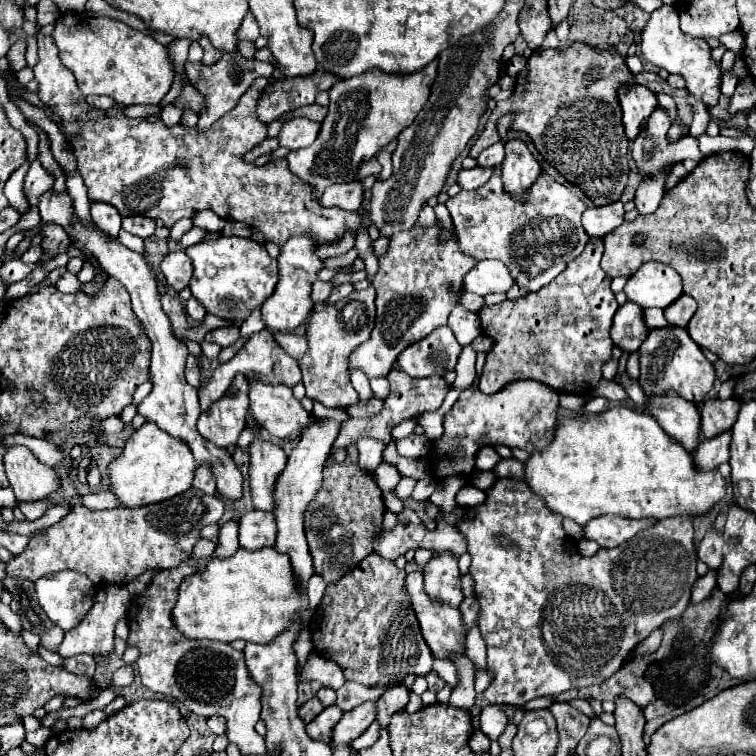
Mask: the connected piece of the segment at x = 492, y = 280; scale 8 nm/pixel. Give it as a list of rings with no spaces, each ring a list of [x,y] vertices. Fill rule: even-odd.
[[[479,260],[463,278],[463,290],[475,292],[479,296],[491,292],[507,292],[513,284],[515,280],[511,278],[509,270],[503,266],[503,262],[495,260]]]

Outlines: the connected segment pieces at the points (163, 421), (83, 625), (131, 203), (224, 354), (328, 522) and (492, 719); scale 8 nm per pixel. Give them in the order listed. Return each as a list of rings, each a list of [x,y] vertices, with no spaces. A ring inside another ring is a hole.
[[[51,190],[45,192],[39,198],[39,212],[41,212],[41,221],[39,225],[25,233],[25,237],[32,237],[39,231],[39,226],[47,222],[59,224],[65,230],[71,228],[71,238],[81,246],[81,250],[85,254],[93,254],[101,268],[105,270],[107,276],[117,278],[121,284],[125,284],[127,292],[131,294],[131,302],[133,302],[133,312],[137,314],[137,318],[143,322],[145,332],[153,344],[151,350],[151,382],[153,382],[153,390],[151,394],[137,406],[137,414],[141,414],[145,420],[155,422],[157,426],[161,426],[165,432],[173,434],[175,438],[183,440],[189,448],[191,454],[195,458],[195,462],[199,464],[211,464],[211,472],[215,476],[217,482],[217,490],[221,492],[221,496],[237,500],[241,498],[241,472],[235,466],[231,454],[227,450],[219,450],[217,446],[211,446],[211,442],[203,442],[203,436],[195,430],[197,426],[197,418],[201,414],[199,410],[199,398],[197,398],[197,390],[193,386],[187,384],[185,380],[185,358],[187,358],[187,346],[181,344],[173,332],[171,332],[171,322],[165,316],[165,312],[161,310],[161,302],[159,302],[159,292],[157,292],[157,282],[145,262],[145,258],[129,248],[125,248],[117,238],[107,238],[107,234],[103,234],[97,226],[93,226],[91,230],[87,230],[85,226],[79,226],[79,220],[75,218],[73,206],[71,206],[71,198],[69,194],[53,194]]]
[[[105,584],[103,590],[99,590],[93,606],[89,608],[89,612],[85,614],[85,618],[71,630],[65,632],[65,638],[59,646],[59,654],[63,658],[67,656],[75,656],[75,654],[93,654],[93,656],[103,656],[103,654],[109,654],[113,650],[113,630],[115,630],[115,624],[119,618],[123,618],[129,610],[129,604],[131,604],[131,598],[129,598],[129,592],[127,588],[122,584]]]
[[[37,34],[37,46],[39,46],[39,62],[33,68],[35,80],[39,82],[37,96],[41,102],[55,112],[61,122],[59,130],[65,136],[67,144],[71,146],[75,160],[77,160],[77,172],[81,174],[89,200],[91,202],[105,202],[115,206],[121,216],[149,216],[149,218],[161,218],[165,226],[173,226],[179,218],[191,218],[197,210],[213,210],[219,218],[245,222],[253,230],[259,230],[265,238],[265,242],[271,242],[275,246],[283,246],[293,236],[309,236],[319,244],[335,244],[343,240],[345,232],[351,230],[357,234],[359,226],[363,224],[363,214],[359,210],[347,212],[341,208],[323,208],[315,200],[311,200],[307,186],[297,180],[295,174],[291,174],[285,160],[277,164],[265,164],[265,166],[253,166],[245,164],[241,156],[261,144],[267,138],[267,128],[263,122],[255,118],[255,98],[259,98],[259,90],[267,86],[267,80],[255,80],[251,88],[241,96],[239,104],[227,112],[223,118],[219,118],[207,132],[199,132],[197,128],[185,130],[181,124],[175,128],[163,126],[161,120],[147,122],[145,118],[129,118],[123,112],[123,104],[115,104],[109,110],[97,110],[85,108],[83,94],[79,94],[79,88],[75,84],[73,74],[59,62],[55,44],[51,36]]]
[[[239,338],[239,340],[235,342],[235,344],[231,344],[231,346],[227,346],[227,348],[223,348],[217,360],[219,360],[219,362],[227,362],[227,360],[231,360],[231,358],[233,358],[233,356],[235,356],[235,354],[237,354],[237,352],[239,352],[241,348],[243,348],[243,344],[245,344],[245,340],[247,340],[247,338]]]
[[[351,444],[347,448],[345,462],[327,462],[323,486],[311,500],[305,514],[307,544],[313,556],[315,574],[319,574],[327,586],[339,582],[349,574],[363,558],[373,554],[373,540],[381,526],[385,514],[385,504],[381,490],[375,484],[371,472],[363,472],[357,464],[357,448]]]
[[[489,704],[480,711],[479,727],[483,730],[491,740],[497,740],[499,734],[503,732],[505,728],[505,722],[507,722],[507,716],[505,712],[501,710],[501,706],[495,706],[495,704]]]

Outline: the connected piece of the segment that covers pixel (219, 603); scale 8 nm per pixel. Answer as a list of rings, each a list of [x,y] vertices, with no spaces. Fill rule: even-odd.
[[[239,546],[239,550],[229,558],[213,556],[207,562],[205,570],[183,578],[179,586],[179,598],[171,612],[171,618],[175,628],[189,640],[207,638],[207,640],[219,640],[219,642],[233,642],[241,638],[253,644],[267,644],[275,634],[283,632],[289,626],[289,620],[293,614],[301,614],[305,622],[309,620],[307,596],[297,594],[297,588],[293,582],[293,570],[285,554],[279,554],[273,548],[261,548],[255,552],[249,552]]]

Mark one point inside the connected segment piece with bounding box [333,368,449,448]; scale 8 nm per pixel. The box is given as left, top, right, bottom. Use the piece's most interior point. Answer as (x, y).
(409, 397)

